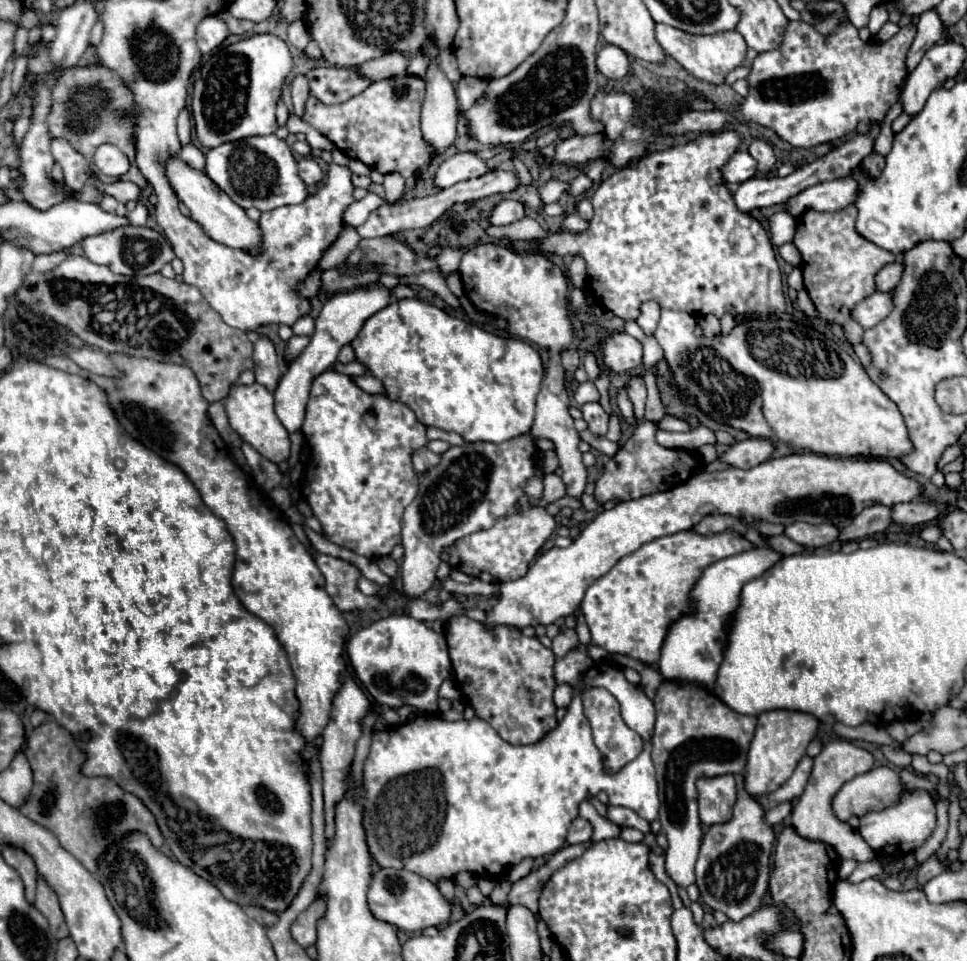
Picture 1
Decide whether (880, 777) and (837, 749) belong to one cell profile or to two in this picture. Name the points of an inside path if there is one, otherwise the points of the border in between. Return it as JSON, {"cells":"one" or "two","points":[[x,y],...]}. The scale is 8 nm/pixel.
{"cells":"two","points":[[847,823],[836,822],[831,807],[832,800],[836,792],[846,782],[852,780],[854,776],[865,774],[874,767]]}

